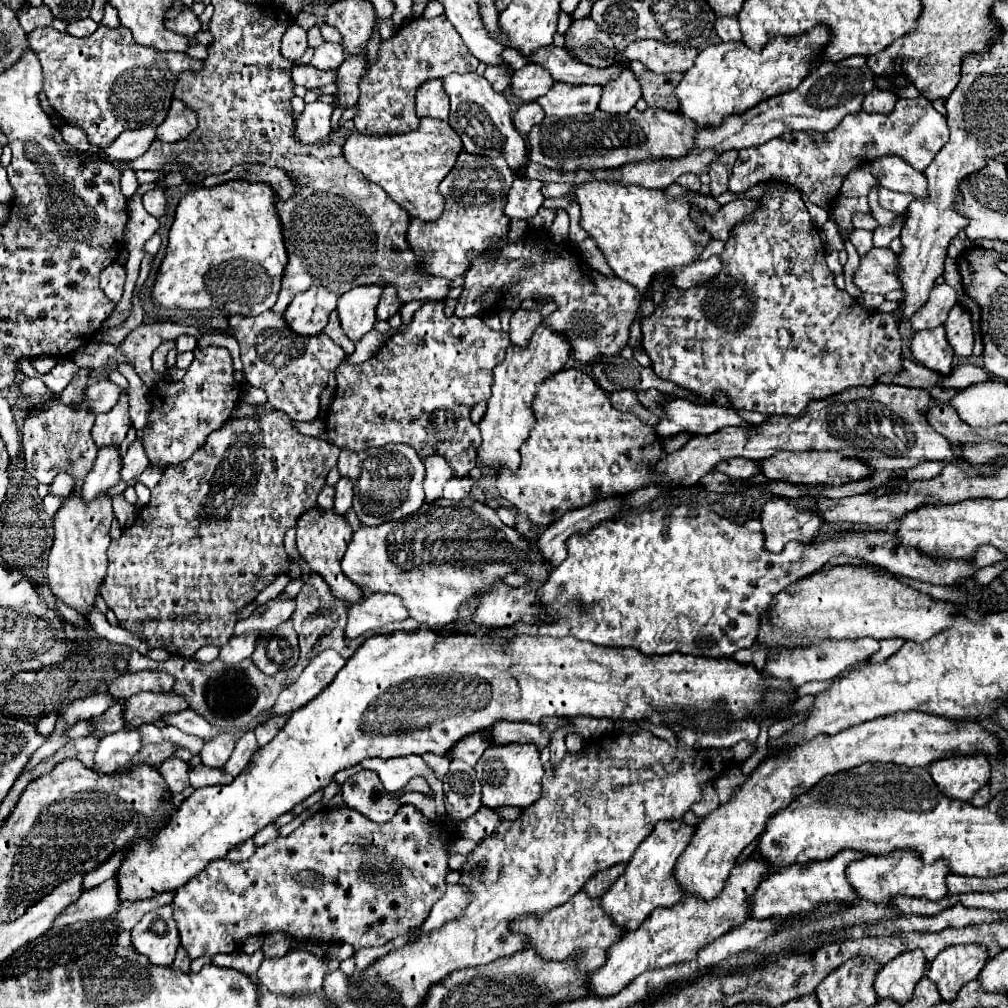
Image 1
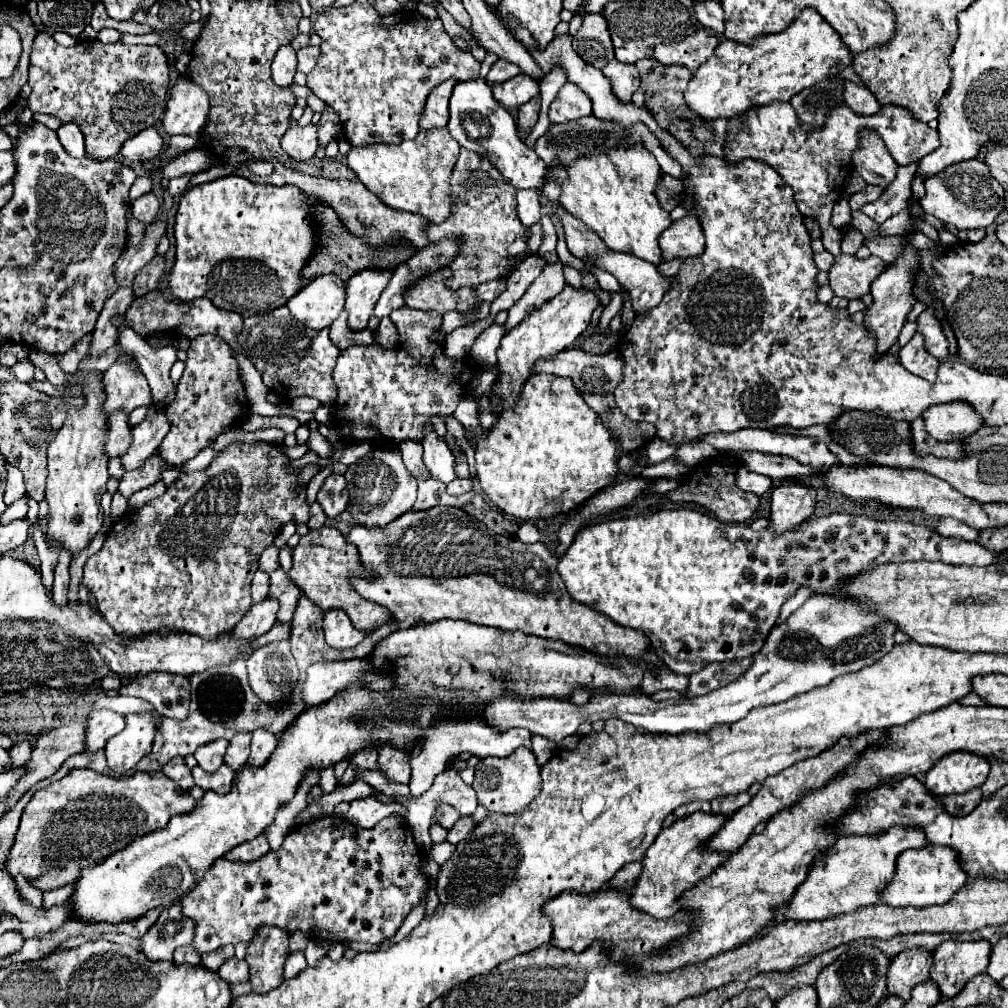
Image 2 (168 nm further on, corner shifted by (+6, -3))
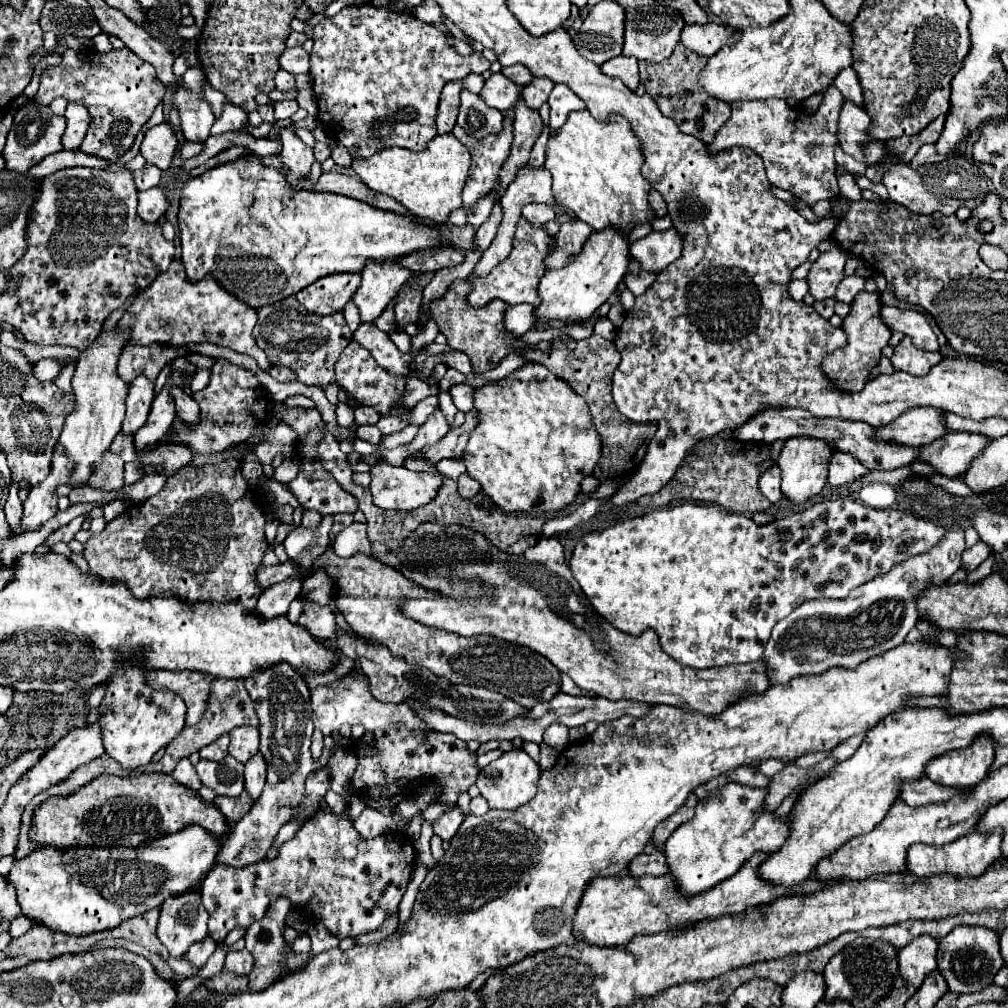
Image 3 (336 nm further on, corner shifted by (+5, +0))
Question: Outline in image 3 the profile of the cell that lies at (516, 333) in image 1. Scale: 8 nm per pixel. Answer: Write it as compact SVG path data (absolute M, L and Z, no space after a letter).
M579 219L561 225L559 233L553 237L553 253L547 255L547 267L559 269L565 267L569 261L573 261L583 249L591 231L593 229Z

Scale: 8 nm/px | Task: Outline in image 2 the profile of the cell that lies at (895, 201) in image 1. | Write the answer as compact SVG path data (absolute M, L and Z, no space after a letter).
M908 164L908 166L898 166L894 184L890 184L886 188L886 192L870 204L864 204L860 210L870 216L872 220L876 220L878 224L882 224L884 220L888 220L890 216L902 212L908 204L908 200L912 198L912 180L916 176L918 164Z

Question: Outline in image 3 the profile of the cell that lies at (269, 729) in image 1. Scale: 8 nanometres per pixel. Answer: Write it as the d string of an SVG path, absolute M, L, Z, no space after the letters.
M257 751L247 763L245 763L245 791L251 793L253 801L259 797L259 793L263 791L265 785L265 777L267 777L267 763L261 751Z

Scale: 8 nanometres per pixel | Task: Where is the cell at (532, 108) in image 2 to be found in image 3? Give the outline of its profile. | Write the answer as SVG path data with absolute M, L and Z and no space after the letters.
M535 77L525 89L523 89L523 101L525 101L525 105L529 107L529 109L533 109L533 111L537 111L543 103L547 103L547 97L549 97L549 93L551 93L551 89L553 89L553 81L551 79L545 79L545 77Z

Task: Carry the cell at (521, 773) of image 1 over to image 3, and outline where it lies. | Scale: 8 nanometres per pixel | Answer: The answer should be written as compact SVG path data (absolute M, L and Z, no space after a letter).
M513 749L503 753L499 759L491 761L487 767L481 769L477 777L477 787L481 795L487 799L491 809L503 809L503 811L515 811L519 805L531 801L537 793L537 783L539 783L541 767L523 751L523 749Z

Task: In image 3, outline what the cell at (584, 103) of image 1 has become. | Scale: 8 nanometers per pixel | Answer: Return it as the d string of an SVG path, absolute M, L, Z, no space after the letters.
M555 85L551 95L549 95L549 107L551 107L551 119L549 125L551 129L559 129L571 111L583 111L585 101L579 99L567 85Z

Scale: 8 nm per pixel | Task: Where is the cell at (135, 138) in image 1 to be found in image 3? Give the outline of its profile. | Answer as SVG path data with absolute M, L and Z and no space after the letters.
M161 123L145 133L145 139L141 143L141 155L145 157L147 163L165 171L171 163L175 147L177 139L173 129L169 127L169 123Z

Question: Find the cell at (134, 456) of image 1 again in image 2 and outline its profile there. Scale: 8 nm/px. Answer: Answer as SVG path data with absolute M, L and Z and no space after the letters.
M152 406L146 414L146 418L134 426L134 440L128 448L128 452L122 456L122 464L126 470L140 468L146 458L150 458L156 450L166 432L170 430L170 422L162 408Z

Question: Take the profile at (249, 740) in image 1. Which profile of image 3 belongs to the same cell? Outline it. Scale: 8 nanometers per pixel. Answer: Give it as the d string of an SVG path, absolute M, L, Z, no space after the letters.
M237 727L229 735L229 755L241 763L247 763L259 749L259 731L255 727Z

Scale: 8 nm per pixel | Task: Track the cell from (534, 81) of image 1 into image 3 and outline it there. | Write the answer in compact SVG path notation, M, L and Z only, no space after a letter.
M493 73L487 81L485 87L481 89L481 97L489 107L495 107L499 111L513 109L521 97L523 87L515 85L511 79L507 79L503 73Z

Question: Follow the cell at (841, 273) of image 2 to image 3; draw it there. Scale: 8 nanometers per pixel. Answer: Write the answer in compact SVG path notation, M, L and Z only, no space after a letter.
M833 247L831 251L825 251L819 255L819 259L813 263L807 281L809 281L809 293L823 301L827 297L833 297L839 283L845 277L845 251L841 247Z

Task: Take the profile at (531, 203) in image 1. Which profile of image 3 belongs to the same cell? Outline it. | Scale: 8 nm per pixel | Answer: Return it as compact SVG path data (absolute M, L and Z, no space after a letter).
M529 203L529 205L525 205L523 207L523 217L535 227L541 227L541 225L545 225L547 221L551 221L551 219L555 219L557 215L555 215L555 211L551 211L551 207L549 205L541 205L541 203Z

